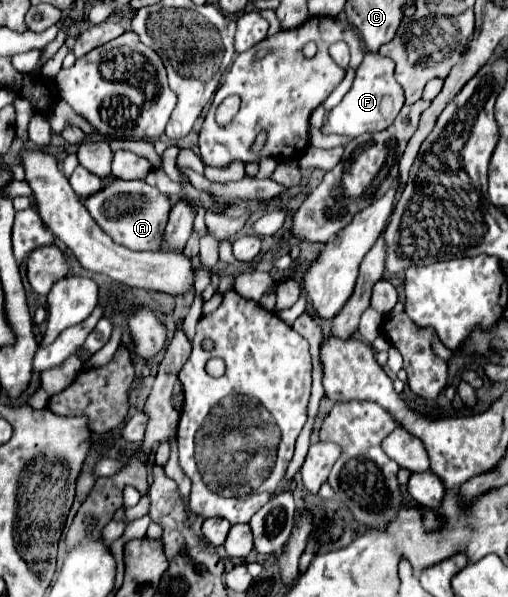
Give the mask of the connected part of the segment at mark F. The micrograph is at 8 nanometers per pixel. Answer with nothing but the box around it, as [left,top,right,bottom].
[323,53,405,137]

